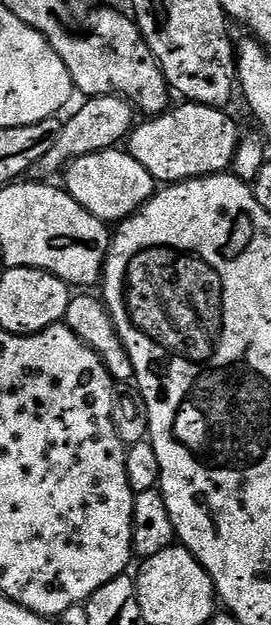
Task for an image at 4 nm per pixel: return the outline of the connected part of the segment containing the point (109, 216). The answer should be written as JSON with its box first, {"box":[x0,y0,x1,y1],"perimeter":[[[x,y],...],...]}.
{"box":[64,148,158,223],"perimeter":[[[110,148],[100,153],[76,158],[64,171],[64,189],[82,208],[105,223],[119,223],[134,214],[151,199],[158,183],[147,169],[123,148]]]}

